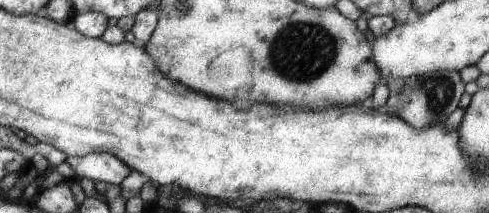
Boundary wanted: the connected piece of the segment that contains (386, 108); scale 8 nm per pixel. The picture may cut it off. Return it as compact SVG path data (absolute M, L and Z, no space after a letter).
M435 71L405 80L389 78L384 84L389 88L389 98L379 109L379 114L399 116L405 122L411 122L411 126L427 126L431 123L444 122L451 112L459 107L465 88L465 83L457 71Z

